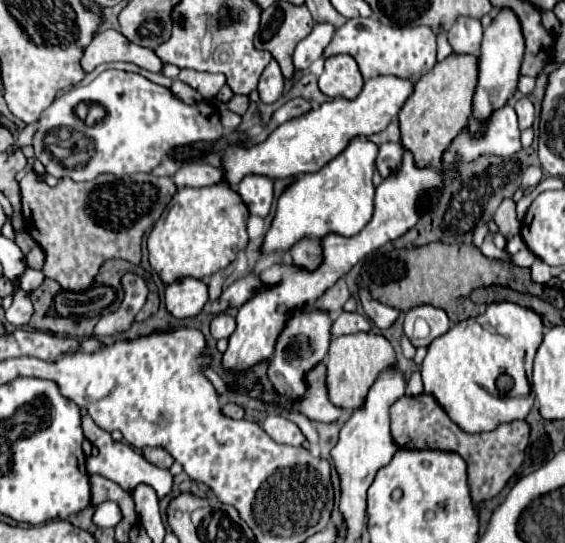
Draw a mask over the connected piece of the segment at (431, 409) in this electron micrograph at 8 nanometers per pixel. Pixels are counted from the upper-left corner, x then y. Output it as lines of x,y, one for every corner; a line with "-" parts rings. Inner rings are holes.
420,394
412,398
402,396
390,408
390,420
392,420
392,438
400,448
444,450
460,454
468,464
468,486
472,492
472,500
476,504
494,498
506,486
506,482
512,478
512,474
524,460
524,450
528,446
530,432
528,424
524,420
518,420
510,424
500,424
492,432
468,434
448,418
448,414
430,394

